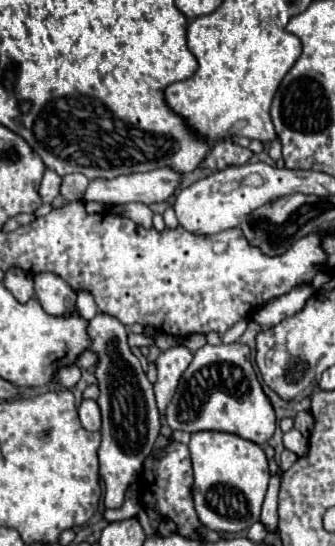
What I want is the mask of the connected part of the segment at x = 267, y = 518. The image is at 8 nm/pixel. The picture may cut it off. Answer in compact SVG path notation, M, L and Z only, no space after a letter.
M271 474L269 478L269 488L267 488L267 496L263 502L263 510L261 510L261 522L269 528L275 530L277 528L277 494L279 494L279 474Z

